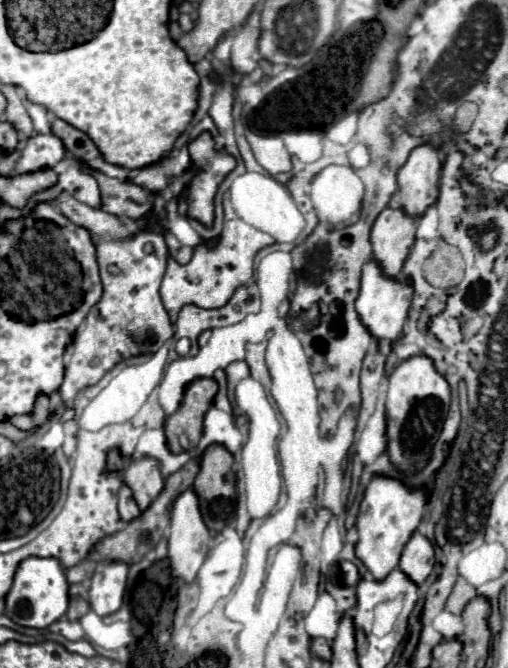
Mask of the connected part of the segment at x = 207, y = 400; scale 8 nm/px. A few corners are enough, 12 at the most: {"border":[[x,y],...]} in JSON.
{"border":[[196,378],[166,424],[168,448],[182,452],[180,434],[196,446],[216,396],[216,380]]}

